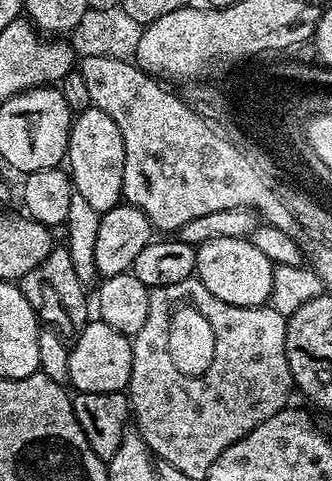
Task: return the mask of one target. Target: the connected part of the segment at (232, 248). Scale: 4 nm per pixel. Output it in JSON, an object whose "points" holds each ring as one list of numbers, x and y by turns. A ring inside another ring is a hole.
{"points":[[213,238,197,248,197,279,203,283,205,290,209,290,209,294,233,306,266,305,271,299,274,269,275,265,251,244,250,239]]}

